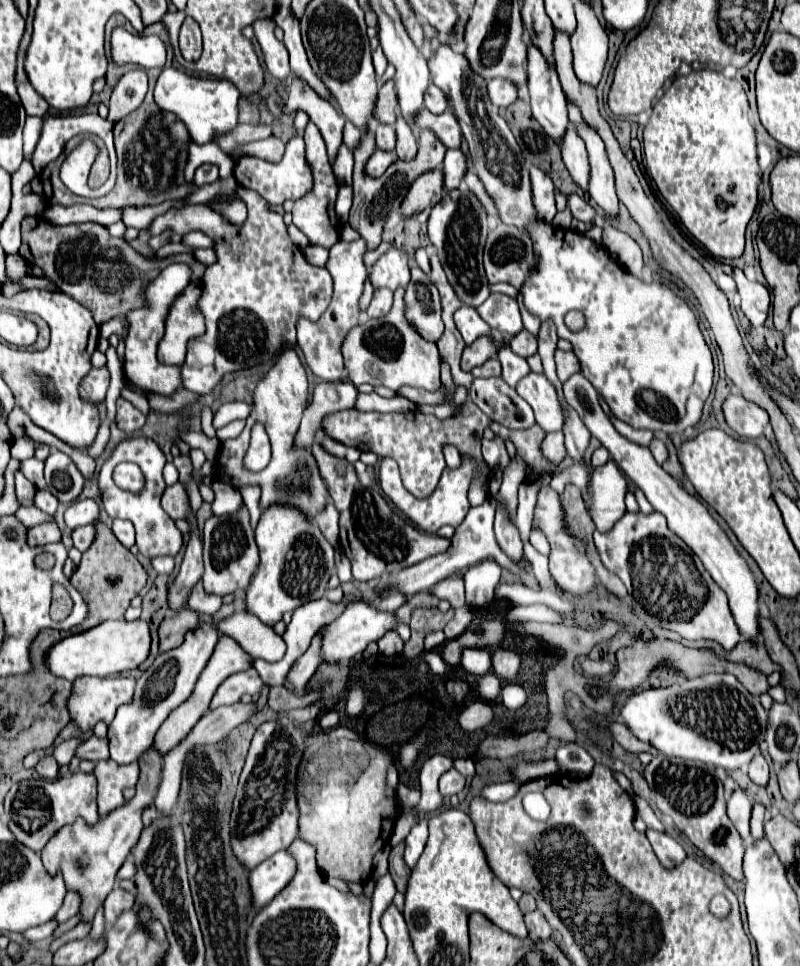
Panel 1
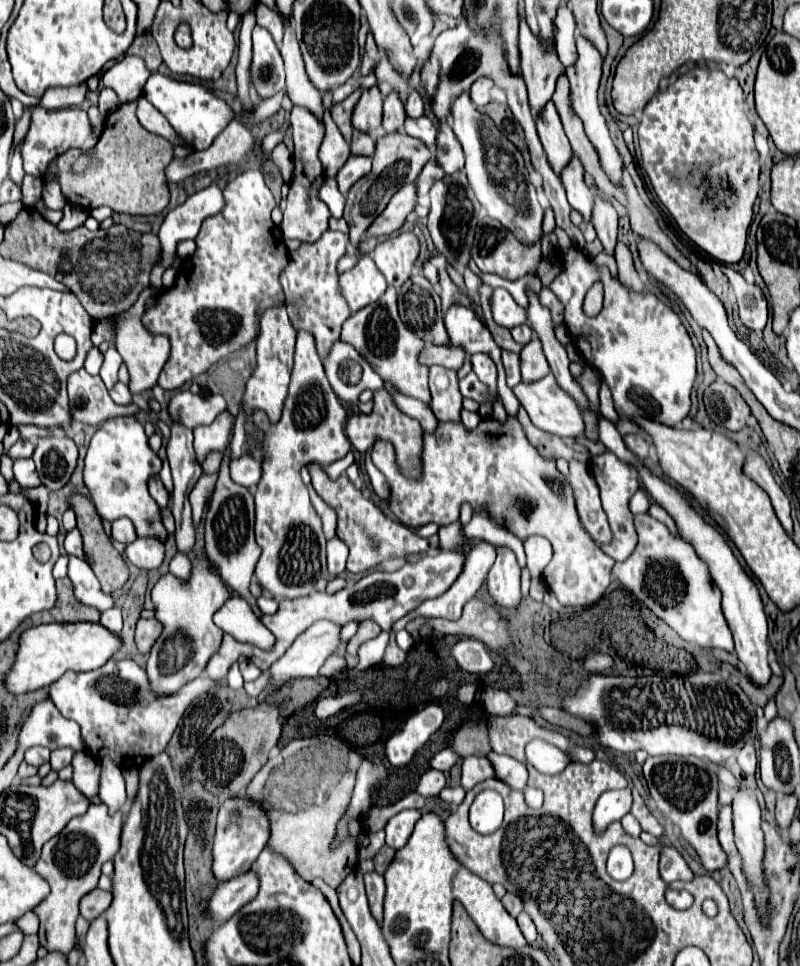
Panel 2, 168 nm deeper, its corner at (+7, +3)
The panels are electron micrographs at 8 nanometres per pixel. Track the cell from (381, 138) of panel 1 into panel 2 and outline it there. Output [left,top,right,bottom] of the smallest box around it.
[351,131,375,155]

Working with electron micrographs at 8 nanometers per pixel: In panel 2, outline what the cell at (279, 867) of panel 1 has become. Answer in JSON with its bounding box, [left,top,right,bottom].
[209,871,259,923]

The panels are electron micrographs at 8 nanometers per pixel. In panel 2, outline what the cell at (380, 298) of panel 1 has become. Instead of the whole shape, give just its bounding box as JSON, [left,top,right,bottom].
[341,255,387,313]

